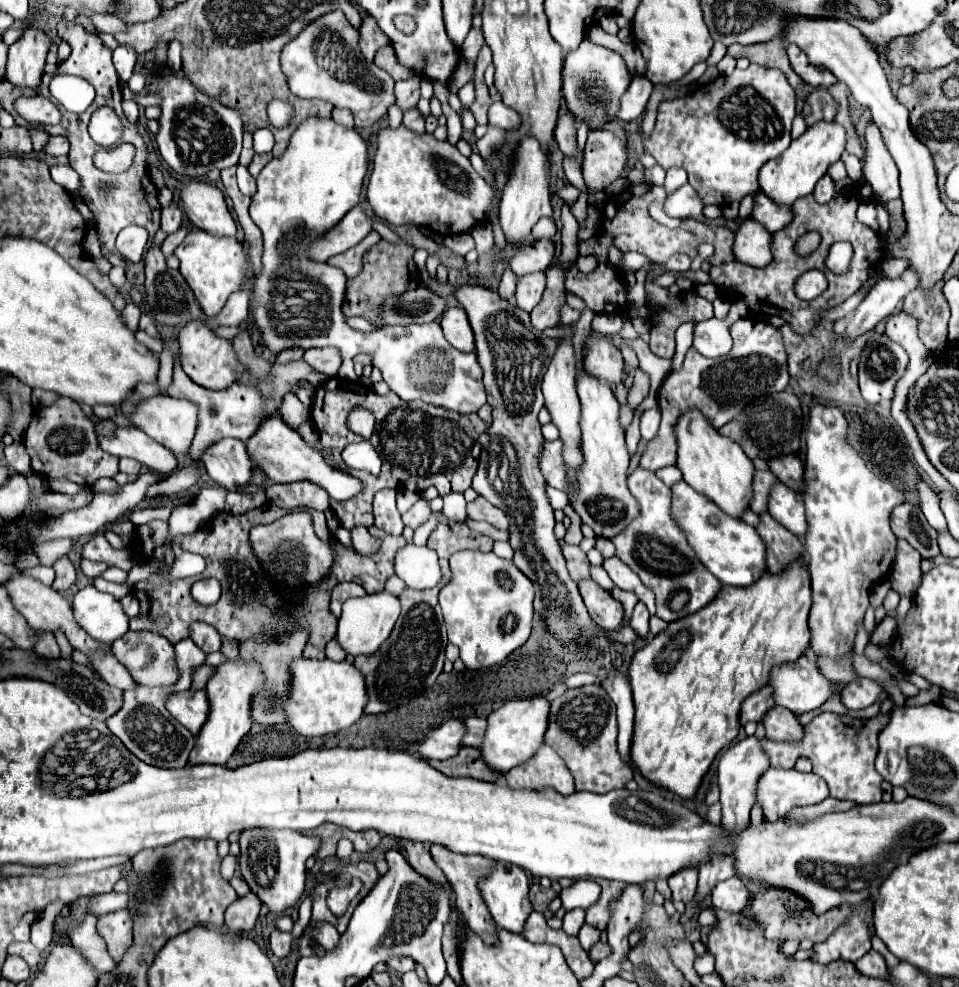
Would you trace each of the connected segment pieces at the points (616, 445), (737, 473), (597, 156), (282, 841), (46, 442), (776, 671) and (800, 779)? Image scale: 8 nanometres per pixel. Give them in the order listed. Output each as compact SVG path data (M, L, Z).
M583 374L577 380L577 392L581 398L581 450L585 462L579 470L579 494L573 508L581 516L583 524L593 528L595 536L611 540L639 516L639 502L627 488L627 468L631 456L627 452L625 432L619 424L619 402L607 384L591 378L589 374Z
M687 412L675 426L675 434L677 434L677 468L683 472L683 480L693 490L715 502L725 514L741 518L743 512L749 508L753 496L751 482L755 466L739 448L739 444L727 440L725 436L719 436L719 432L711 428L699 412Z
M589 132L583 162L583 178L587 188L603 192L617 178L621 178L629 160L627 154L627 142L613 132Z
M247 830L241 832L241 854L239 868L249 884L251 892L273 912L275 916L285 914L287 908L297 906L305 890L305 860L317 852L319 840L303 836L293 830Z
M67 398L33 410L33 418L25 432L25 448L31 456L33 472L45 478L69 478L81 486L93 486L99 478L111 478L119 472L119 458L101 450L93 422L83 414L79 404Z
M799 656L799 660L783 664L783 666L775 666L771 672L771 680L769 684L775 690L775 704L789 708L791 712L809 712L815 708L821 708L827 700L831 700L835 694L839 694L843 690L843 684L839 682L831 682L827 680L821 670L817 668L817 662L811 660L809 656Z
M769 768L757 786L757 802L763 806L763 814L769 820L785 816L795 806L819 804L829 796L827 782L819 776L791 770Z

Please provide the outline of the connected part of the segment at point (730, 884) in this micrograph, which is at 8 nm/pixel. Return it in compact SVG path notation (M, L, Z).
M737 876L719 882L711 892L713 906L719 910L727 910L727 912L743 912L749 904L749 898L751 894L747 886Z

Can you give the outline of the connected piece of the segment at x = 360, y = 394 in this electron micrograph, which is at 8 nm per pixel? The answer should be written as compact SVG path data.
M329 378L327 382L323 382L319 388L317 388L317 400L321 400L321 408L317 406L317 412L313 410L313 414L329 414L327 418L323 418L323 422L321 422L321 432L319 432L319 438L321 438L321 442L323 442L323 446L329 450L329 454L331 454L331 460L333 460L333 468L337 468L337 470L343 470L343 472L347 472L347 466L345 466L345 462L341 460L341 450L347 446L347 442L357 442L357 440L361 440L357 434L353 434L353 432L349 432L347 430L347 416L349 416L349 412L355 408L355 406L359 406L359 408L365 408L365 410L369 410L373 416L375 416L375 420L377 420L377 424L375 424L375 432L373 432L373 436L369 438L369 442L375 446L375 450L379 452L379 456L381 456L381 460L383 460L383 466L381 466L381 474L375 478L375 476L359 476L359 474L353 474L353 476L357 476L359 480L363 480L363 496L357 496L355 500L347 500L347 502L337 502L337 500L331 500L331 506L333 506L333 512L335 512L335 516L339 518L339 522L341 522L341 526L345 526L347 530L351 530L355 524L363 524L363 526L373 526L373 516L371 516L371 504L373 504L373 496L375 496L375 492L377 490L381 490L381 488L395 488L395 490L413 490L413 492L423 492L425 488L429 488L429 486L435 486L437 490L439 490L439 494L441 496L445 496L445 494L449 494L449 492L465 492L469 486L471 486L471 480L473 480L473 476L475 476L475 472L477 472L477 464L479 464L479 454L481 454L481 444L479 444L479 436L487 430L487 424L477 416L477 414L459 414L459 412L451 412L451 410L441 410L441 408L433 408L433 416L431 416L431 412L427 412L427 410L411 410L411 406L409 406L409 402L403 402L397 394L393 394L393 392L389 392L389 394L385 394L385 396L379 396L379 394L375 394L371 388L367 388L365 384L361 384L361 382L349 382L349 380L343 380L343 378Z

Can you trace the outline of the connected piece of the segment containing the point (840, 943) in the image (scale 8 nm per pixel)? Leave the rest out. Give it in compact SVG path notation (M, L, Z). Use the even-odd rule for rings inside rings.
M873 898L855 906L851 912L851 920L841 924L831 938L813 946L811 960L829 964L833 960L849 960L855 962L863 954L871 950L873 936Z

